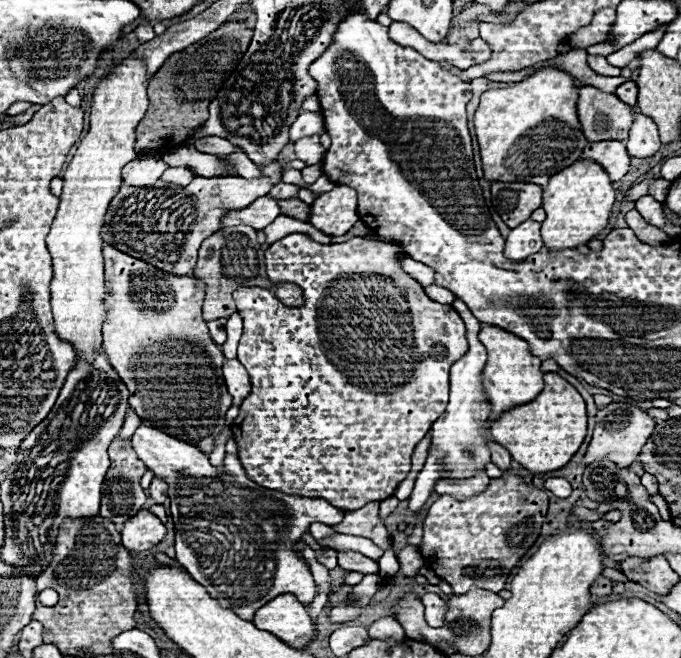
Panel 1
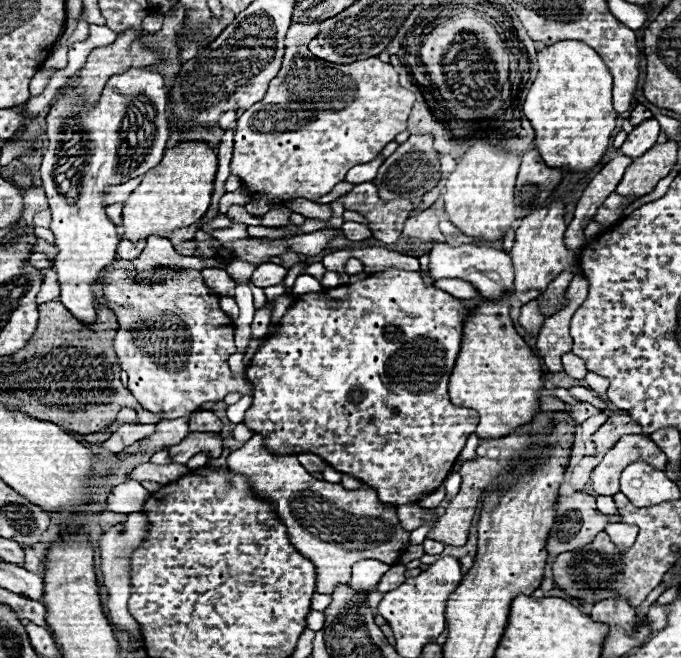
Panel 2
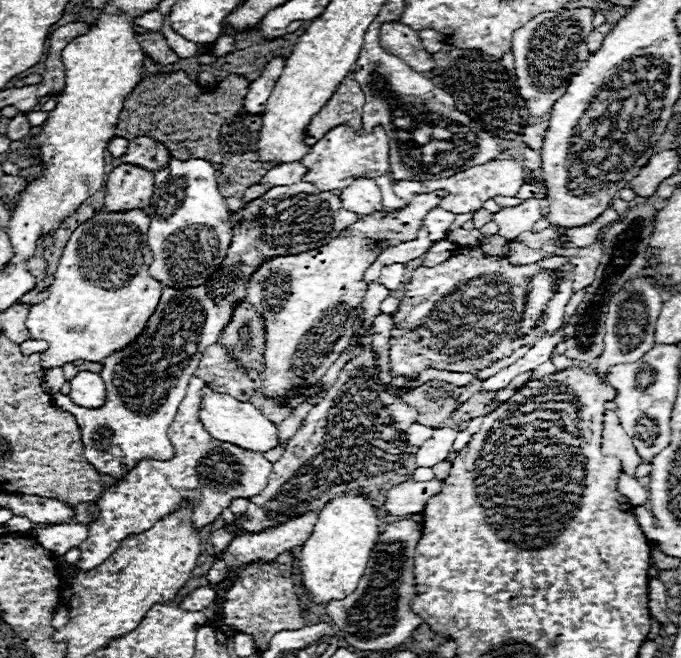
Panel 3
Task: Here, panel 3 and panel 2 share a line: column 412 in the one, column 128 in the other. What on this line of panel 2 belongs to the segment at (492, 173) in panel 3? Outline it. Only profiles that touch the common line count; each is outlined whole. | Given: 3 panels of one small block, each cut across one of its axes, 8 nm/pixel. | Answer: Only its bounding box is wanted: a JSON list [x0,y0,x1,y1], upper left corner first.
[104,178,142,206]

